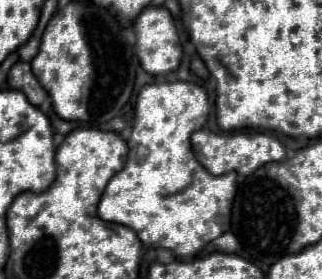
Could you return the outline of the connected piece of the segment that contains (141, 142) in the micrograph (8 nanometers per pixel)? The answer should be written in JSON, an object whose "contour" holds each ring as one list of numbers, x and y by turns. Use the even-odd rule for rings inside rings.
{"contour":[[177,80,177,82,165,82,165,84,147,84,147,86,139,92,139,96,137,96,137,106,135,106,134,117,132,120,132,132,127,141,129,148,127,164,123,166,121,172,117,172,117,174,109,180,105,192,103,192,101,200,99,200,99,218,105,220,105,222,117,222,117,224,129,226,131,230,137,232,137,236,141,238,143,244,147,244,147,246,155,246,155,248,167,248,167,250,171,250,171,252,175,254,175,258,179,258,179,260,181,260,181,258,197,256,197,254,199,254,199,252,201,252,211,240,219,238,219,236,225,232,225,226,228,224,230,227,233,198,235,198,235,190,237,190,237,188,235,188,235,178,237,178,237,174,235,174,235,172,229,172,229,174,213,176,213,174,209,174,209,172,203,168,203,164,197,162,197,158,195,158,193,152,191,152,191,140,189,140,189,138,191,138,191,134,193,134,195,130,199,130,199,128,207,122,208,114,209,100,207,92,205,92,199,84,193,84,193,82,181,82,181,80]]}

